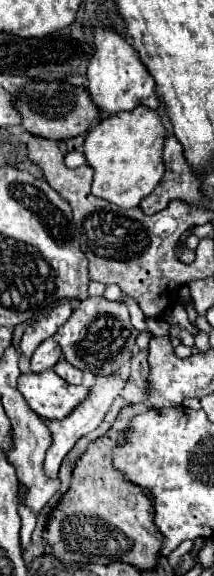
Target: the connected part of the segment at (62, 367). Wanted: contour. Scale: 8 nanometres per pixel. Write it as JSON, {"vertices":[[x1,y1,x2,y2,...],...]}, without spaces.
{"vertices":[[61,359,57,365,55,365,55,369,53,369,61,379,65,379,67,383,71,383,71,385,81,385,81,381,83,381,83,373,77,369,77,367,73,367,71,363,67,363,65,359]]}

